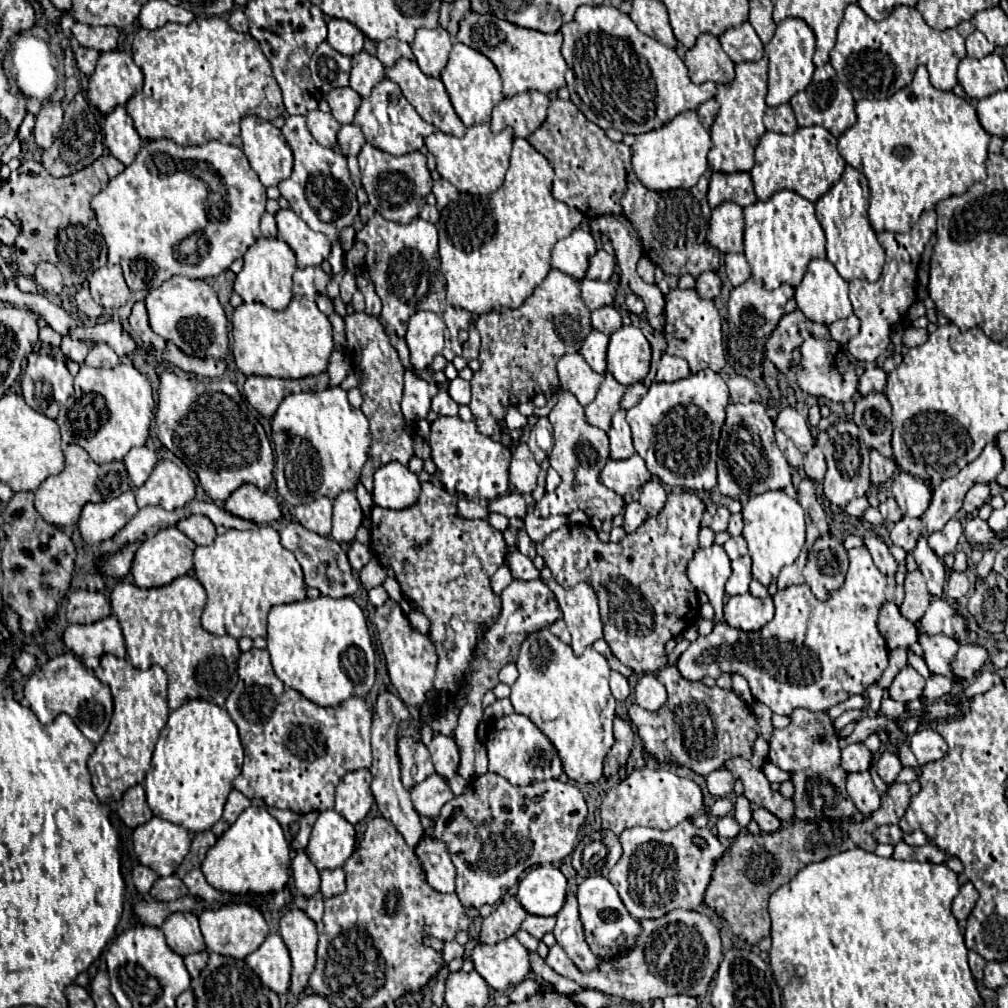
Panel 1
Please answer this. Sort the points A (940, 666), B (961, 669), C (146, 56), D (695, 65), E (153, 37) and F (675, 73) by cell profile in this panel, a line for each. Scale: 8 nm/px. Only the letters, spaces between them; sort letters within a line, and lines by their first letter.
A
B
C E
D
F

